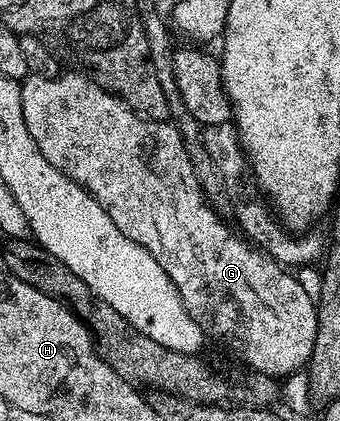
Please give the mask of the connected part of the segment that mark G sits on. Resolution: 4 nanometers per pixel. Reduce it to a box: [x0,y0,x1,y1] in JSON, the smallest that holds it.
[21,72,317,380]

